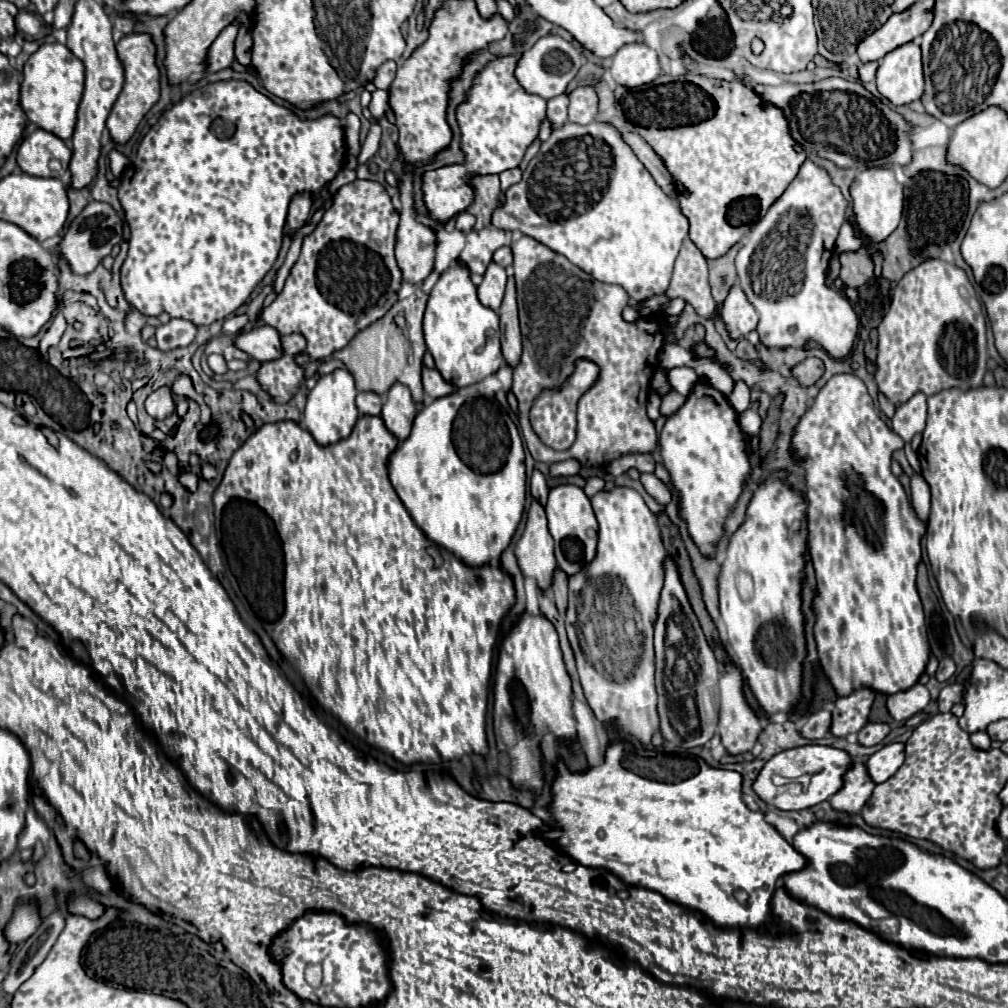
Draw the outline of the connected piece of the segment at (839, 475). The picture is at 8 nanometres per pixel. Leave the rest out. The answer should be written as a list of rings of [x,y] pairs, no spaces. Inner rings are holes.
[[[836,374],[826,382],[814,404],[800,418],[792,438],[794,456],[802,456],[806,468],[808,542],[818,580],[814,636],[822,670],[838,696],[848,696],[854,688],[862,686],[882,694],[908,690],[918,682],[930,658],[924,610],[916,592],[916,566],[922,558],[920,538],[926,532],[926,524],[914,516],[902,484],[890,470],[892,452],[902,446],[902,440],[878,416],[866,384],[854,374]],[[860,422],[870,430],[870,446],[862,444],[856,436]]]

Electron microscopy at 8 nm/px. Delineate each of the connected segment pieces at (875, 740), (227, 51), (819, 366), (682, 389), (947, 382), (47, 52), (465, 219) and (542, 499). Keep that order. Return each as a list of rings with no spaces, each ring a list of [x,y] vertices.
[[[868,722],[860,732],[858,732],[858,742],[862,746],[876,746],[880,744],[890,732],[890,726],[884,722]]]
[[[236,22],[226,26],[208,48],[206,72],[218,72],[234,62],[234,40],[236,40]]]
[[[806,358],[798,366],[792,368],[792,376],[802,384],[802,386],[812,386],[824,372],[824,362],[820,358]]]
[[[680,366],[680,368],[666,370],[666,378],[668,378],[670,386],[674,390],[678,390],[682,396],[688,396],[690,390],[694,388],[694,384],[698,382],[696,372],[692,368],[688,368],[688,366]]]
[[[930,258],[930,260],[924,260],[920,266],[912,268],[910,272],[904,274],[904,278],[898,282],[898,286],[894,288],[894,294],[892,294],[892,304],[890,304],[890,310],[886,312],[886,316],[882,318],[880,326],[878,326],[878,358],[876,358],[876,372],[874,372],[874,378],[876,378],[876,384],[878,384],[878,390],[890,400],[894,402],[896,406],[904,404],[906,400],[910,400],[910,396],[914,396],[914,392],[924,392],[926,396],[934,394],[934,392],[940,392],[942,388],[978,388],[982,386],[982,378],[986,374],[986,360],[988,360],[988,348],[986,348],[986,322],[984,322],[984,314],[982,314],[982,306],[976,298],[976,292],[966,276],[966,272],[954,264],[948,264],[948,262],[942,262],[938,258]]]
[[[58,42],[42,44],[24,64],[24,78],[20,86],[20,108],[30,122],[68,140],[76,126],[76,110],[84,90],[84,64]]]
[[[462,212],[462,214],[458,214],[458,218],[456,218],[456,228],[462,230],[462,232],[470,232],[470,230],[474,228],[474,222],[476,222],[476,218],[474,218],[472,214]]]
[[[534,468],[534,474],[530,478],[530,494],[536,498],[540,504],[546,504],[548,498],[548,486],[546,486],[546,476]]]

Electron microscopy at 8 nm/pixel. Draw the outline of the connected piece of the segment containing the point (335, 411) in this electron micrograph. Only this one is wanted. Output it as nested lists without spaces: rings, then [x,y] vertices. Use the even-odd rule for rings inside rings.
[[[338,368],[330,374],[324,374],[318,378],[316,386],[310,390],[308,394],[308,402],[306,402],[306,410],[304,410],[304,428],[310,430],[310,434],[314,436],[314,440],[322,446],[326,444],[334,444],[342,438],[348,438],[360,412],[356,408],[356,388],[354,388],[354,378],[346,368]]]

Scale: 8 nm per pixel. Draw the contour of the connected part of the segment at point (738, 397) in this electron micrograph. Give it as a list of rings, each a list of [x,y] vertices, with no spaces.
[[[736,382],[734,386],[734,392],[728,396],[732,408],[742,414],[748,406],[750,406],[750,388],[744,384],[744,382]]]

